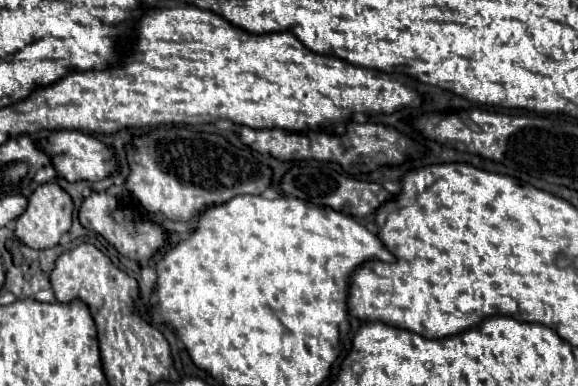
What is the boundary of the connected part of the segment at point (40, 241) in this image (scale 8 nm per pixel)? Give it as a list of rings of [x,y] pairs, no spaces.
[[[44,183],[32,193],[32,197],[28,199],[28,209],[18,217],[16,235],[18,235],[18,239],[22,239],[22,243],[26,243],[28,247],[34,247],[34,249],[54,247],[54,245],[58,245],[60,237],[70,229],[72,211],[74,211],[72,197],[58,183]]]

